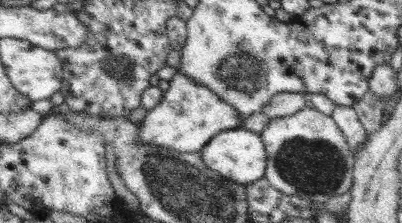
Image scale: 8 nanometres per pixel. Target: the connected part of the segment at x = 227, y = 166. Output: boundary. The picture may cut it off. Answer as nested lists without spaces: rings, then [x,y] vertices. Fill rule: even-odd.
[[[245,127],[223,131],[201,153],[208,167],[246,187],[265,179],[269,169],[269,153],[264,135]]]

